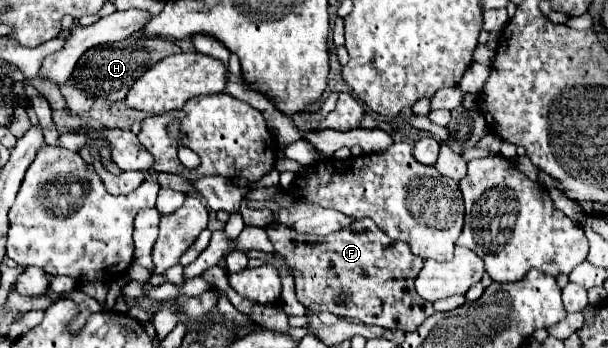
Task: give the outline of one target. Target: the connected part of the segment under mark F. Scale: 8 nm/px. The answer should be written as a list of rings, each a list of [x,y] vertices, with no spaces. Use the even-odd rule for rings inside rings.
[[[367,218],[355,220],[347,230],[327,234],[327,236],[299,234],[291,230],[291,226],[273,222],[267,228],[267,236],[273,242],[275,252],[285,256],[289,266],[293,268],[297,300],[311,312],[331,312],[343,318],[353,318],[357,322],[371,322],[381,328],[391,328],[391,330],[399,328],[403,332],[417,330],[417,326],[421,326],[425,318],[435,314],[433,304],[423,300],[413,286],[419,270],[423,268],[423,258],[411,254],[405,242],[393,240],[381,230],[377,230],[375,222]]]

